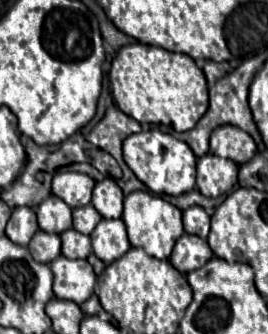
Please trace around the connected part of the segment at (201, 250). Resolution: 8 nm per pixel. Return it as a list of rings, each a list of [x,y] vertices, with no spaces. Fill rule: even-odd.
[[[182,234],[176,240],[176,246],[174,246],[172,254],[170,254],[170,262],[182,274],[188,274],[188,272],[200,268],[202,264],[206,264],[212,256],[214,256],[214,252],[210,250],[206,240],[202,240],[200,236]]]

